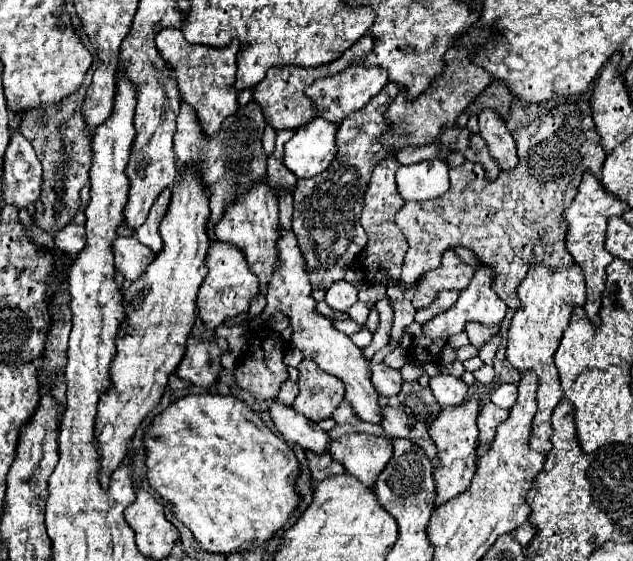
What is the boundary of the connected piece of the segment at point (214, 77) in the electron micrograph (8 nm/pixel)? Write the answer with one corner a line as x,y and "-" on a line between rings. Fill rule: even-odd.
162,28
156,34
156,48
160,50
162,58
166,58
166,62
176,70
180,96
196,110
202,130
208,136
218,134
224,118
234,114
238,108
238,90
234,88
234,82
236,82
236,54
240,50
240,42
232,40
230,46
224,48
190,44
184,40
182,30

